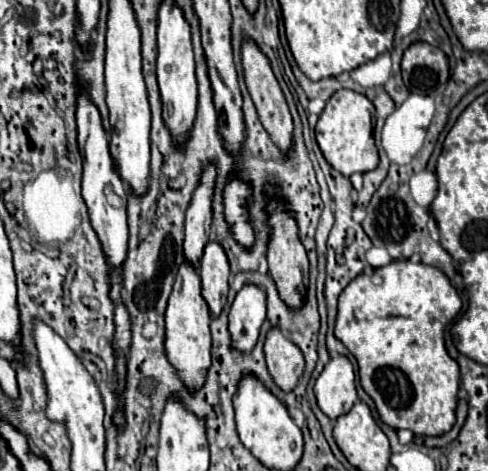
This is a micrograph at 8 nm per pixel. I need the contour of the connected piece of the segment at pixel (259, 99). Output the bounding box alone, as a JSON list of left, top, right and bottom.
[241,40,293,152]

